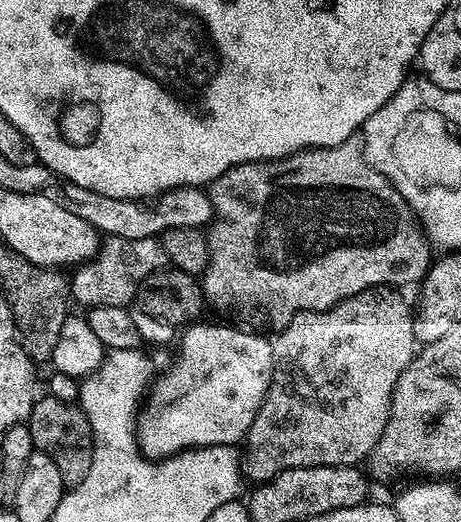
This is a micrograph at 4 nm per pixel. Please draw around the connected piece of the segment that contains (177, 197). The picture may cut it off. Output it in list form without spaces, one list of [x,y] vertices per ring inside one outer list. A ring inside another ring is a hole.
[[[67,185],[65,189],[65,201],[71,207],[88,212],[92,225],[115,238],[158,238],[170,230],[209,227],[216,218],[209,193],[196,186],[181,186],[166,194],[159,194],[153,205],[129,198],[109,198],[95,190],[85,190],[79,186]],[[150,206],[154,206],[154,210]]]

